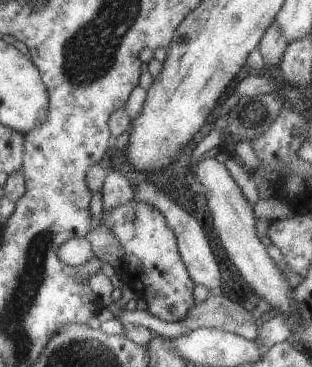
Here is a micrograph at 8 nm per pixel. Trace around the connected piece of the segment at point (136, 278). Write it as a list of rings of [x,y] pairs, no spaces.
[[[133,200],[109,212],[103,211],[101,222],[111,229],[122,246],[124,260],[119,274],[147,303],[146,310],[159,320],[183,324],[196,305],[191,293],[195,284],[187,274],[176,247],[175,235],[161,212],[153,205]]]

